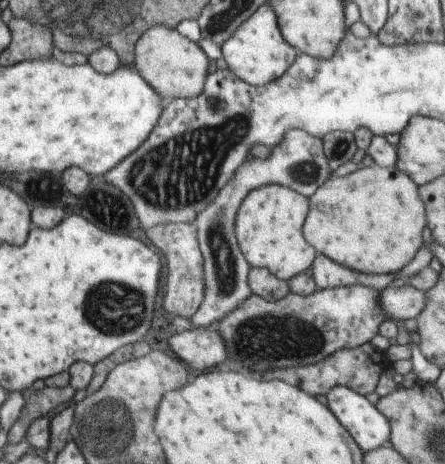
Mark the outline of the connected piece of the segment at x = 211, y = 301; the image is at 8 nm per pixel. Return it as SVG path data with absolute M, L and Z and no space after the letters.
M298 128L288 130L283 140L270 150L267 158L245 159L238 164L232 177L215 193L212 201L205 205L194 221L203 257L205 294L198 311L189 318L193 328L214 327L219 319L236 309L252 294L248 283L251 265L240 251L235 236L235 217L248 193L258 187L278 184L309 198L330 177L331 169L324 153L323 141Z

